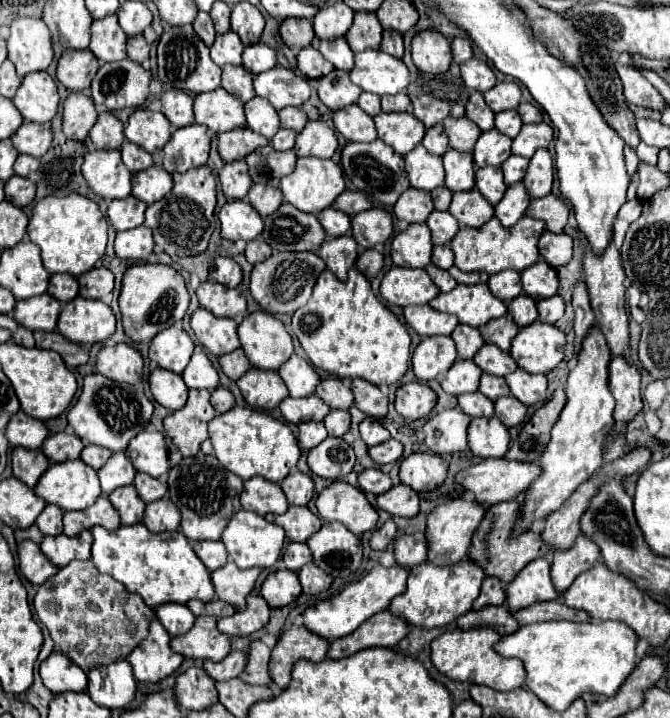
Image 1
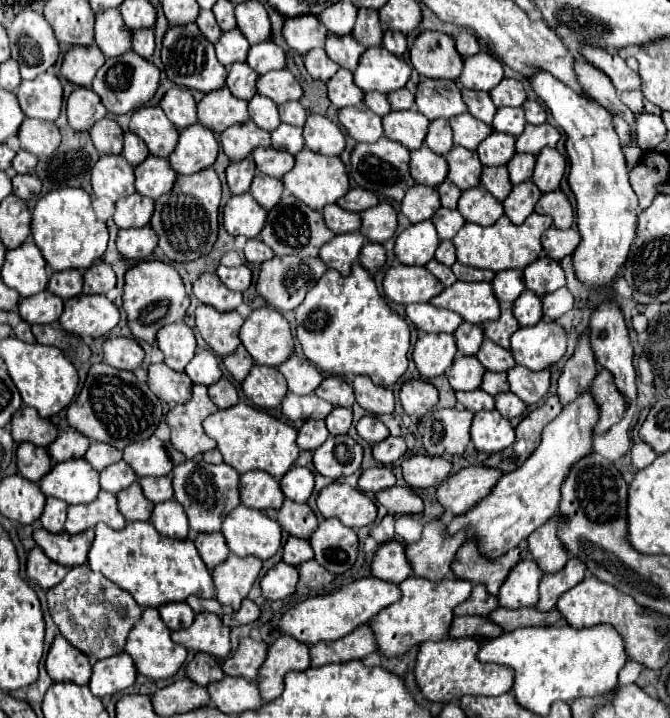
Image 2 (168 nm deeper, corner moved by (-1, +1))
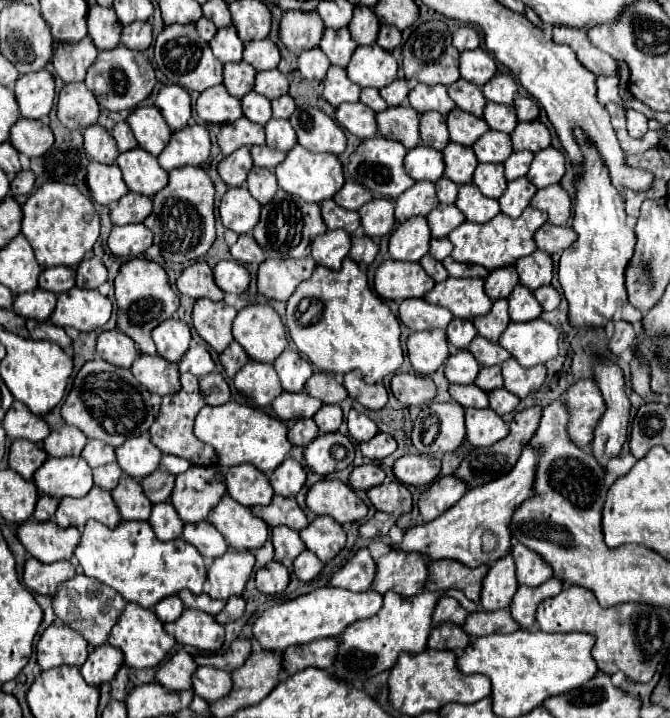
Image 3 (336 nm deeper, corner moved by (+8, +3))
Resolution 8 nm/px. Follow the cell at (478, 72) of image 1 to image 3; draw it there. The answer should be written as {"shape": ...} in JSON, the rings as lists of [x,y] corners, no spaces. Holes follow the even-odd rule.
{"shape":[[[484,49],[460,53],[460,77],[482,87],[490,77],[496,75],[496,63]]]}

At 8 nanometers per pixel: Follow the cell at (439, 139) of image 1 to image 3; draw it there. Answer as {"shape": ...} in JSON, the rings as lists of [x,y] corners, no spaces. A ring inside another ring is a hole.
{"shape":[[[424,113],[420,117],[420,141],[422,145],[428,145],[436,151],[442,151],[450,139],[446,129],[446,117],[440,113]]]}

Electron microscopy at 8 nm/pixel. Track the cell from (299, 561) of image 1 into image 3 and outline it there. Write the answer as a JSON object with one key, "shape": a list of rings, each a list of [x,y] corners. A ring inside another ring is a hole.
{"shape":[[[274,527],[272,529],[272,543],[274,543],[274,559],[276,561],[292,561],[296,559],[306,547],[300,539],[300,535],[290,527]]]}

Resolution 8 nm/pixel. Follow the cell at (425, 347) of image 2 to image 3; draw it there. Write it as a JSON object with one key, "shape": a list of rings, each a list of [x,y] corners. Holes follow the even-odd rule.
{"shape":[[[438,329],[412,333],[406,341],[406,347],[410,363],[420,375],[432,375],[450,355],[446,333]]]}

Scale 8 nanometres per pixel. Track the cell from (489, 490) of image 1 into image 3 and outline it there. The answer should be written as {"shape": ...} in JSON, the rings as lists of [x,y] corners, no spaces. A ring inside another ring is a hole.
{"shape":[[[454,475],[440,477],[438,481],[434,481],[430,485],[430,489],[426,489],[420,495],[420,499],[418,499],[420,515],[426,521],[436,519],[444,511],[448,511],[466,493],[466,487],[468,485],[460,477],[454,477]]]}

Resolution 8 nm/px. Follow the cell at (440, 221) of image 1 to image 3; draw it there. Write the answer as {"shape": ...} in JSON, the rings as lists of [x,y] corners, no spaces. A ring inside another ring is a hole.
{"shape":[[[438,205],[434,211],[428,213],[426,219],[432,237],[446,237],[452,229],[456,229],[464,221],[464,215],[458,211],[456,205]]]}

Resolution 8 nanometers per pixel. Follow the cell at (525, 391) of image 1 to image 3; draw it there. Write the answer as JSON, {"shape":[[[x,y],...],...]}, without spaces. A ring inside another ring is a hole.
{"shape":[[[508,359],[502,365],[502,377],[504,377],[504,387],[510,393],[514,393],[516,397],[524,399],[530,393],[534,393],[536,389],[540,389],[540,385],[546,379],[546,367],[534,365],[530,369],[524,369],[514,359]]]}

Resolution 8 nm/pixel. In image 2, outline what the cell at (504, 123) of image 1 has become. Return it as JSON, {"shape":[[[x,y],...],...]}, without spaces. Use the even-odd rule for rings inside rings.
{"shape":[[[521,107],[515,109],[497,109],[495,119],[493,119],[493,129],[501,133],[509,133],[513,137],[519,137],[525,129],[525,115]]]}

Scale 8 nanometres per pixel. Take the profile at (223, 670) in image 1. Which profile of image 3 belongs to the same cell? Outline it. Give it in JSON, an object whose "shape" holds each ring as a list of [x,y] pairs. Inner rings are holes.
{"shape":[[[180,649],[156,673],[156,681],[172,691],[192,689],[192,675],[196,673],[196,669],[198,669],[198,665],[196,665],[194,657]]]}

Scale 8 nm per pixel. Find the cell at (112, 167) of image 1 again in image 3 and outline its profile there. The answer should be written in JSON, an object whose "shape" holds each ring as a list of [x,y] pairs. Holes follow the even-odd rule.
{"shape":[[[90,161],[86,183],[88,183],[92,199],[108,207],[112,207],[114,201],[118,201],[122,195],[128,193],[128,187],[122,179],[122,171],[116,163],[104,165],[98,161]]]}

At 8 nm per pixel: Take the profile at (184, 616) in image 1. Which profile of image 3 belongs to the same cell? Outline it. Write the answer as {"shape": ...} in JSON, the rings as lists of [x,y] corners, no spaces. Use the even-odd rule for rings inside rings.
{"shape":[[[178,595],[166,597],[166,599],[162,599],[162,601],[154,607],[154,613],[158,615],[158,619],[160,619],[162,623],[176,621],[176,619],[182,615],[182,611],[184,611],[184,605],[182,605],[182,601],[180,601]]]}

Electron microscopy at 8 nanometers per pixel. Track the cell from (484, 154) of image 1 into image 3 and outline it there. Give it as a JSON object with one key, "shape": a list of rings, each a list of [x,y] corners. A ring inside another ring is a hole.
{"shape":[[[486,131],[472,147],[480,163],[504,163],[512,153],[510,135],[500,131]]]}

